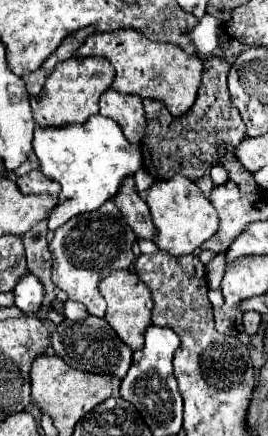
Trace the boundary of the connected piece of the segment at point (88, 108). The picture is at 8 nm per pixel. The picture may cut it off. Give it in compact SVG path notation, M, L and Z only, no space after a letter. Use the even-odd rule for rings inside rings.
M70 57L56 65L48 75L40 95L36 95L34 119L38 127L64 127L72 123L84 123L90 115L98 113L98 99L110 89L114 79L114 67L102 57Z

